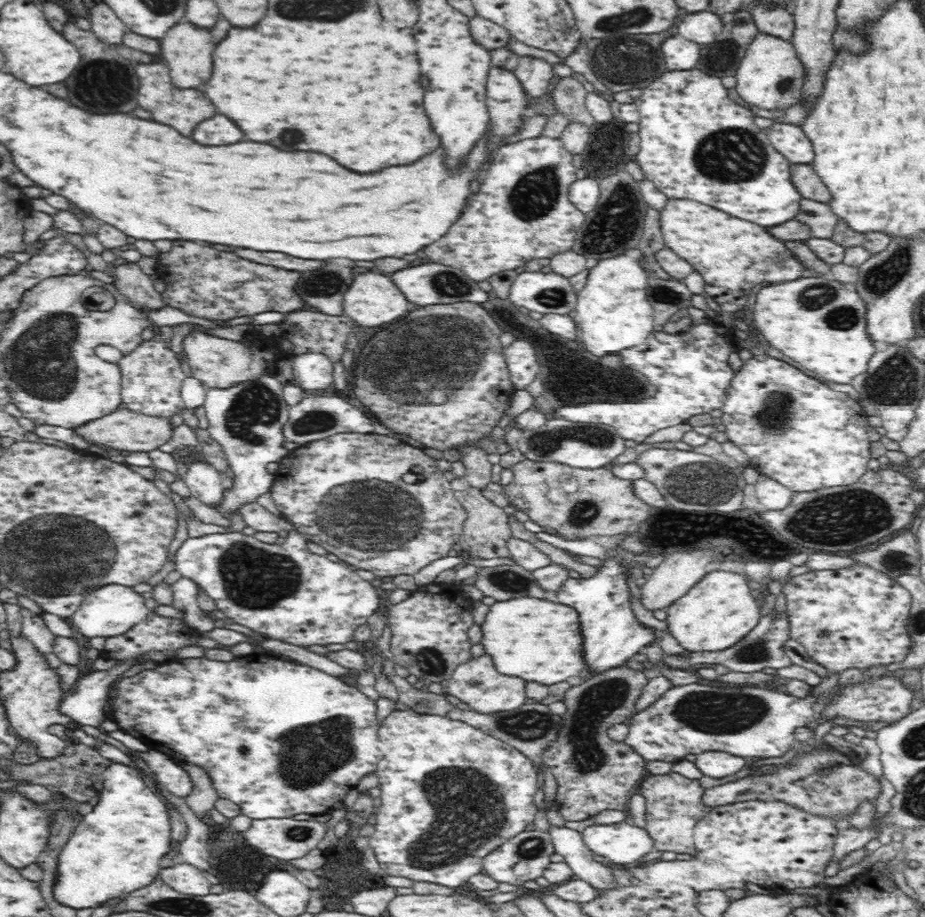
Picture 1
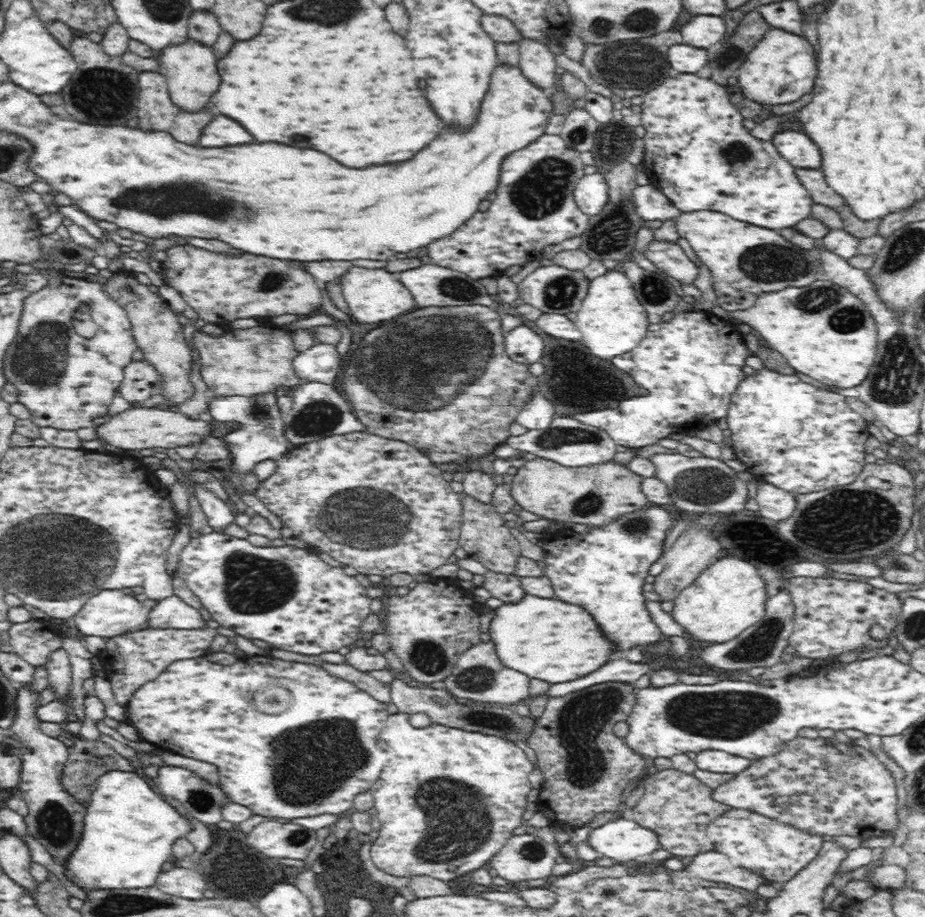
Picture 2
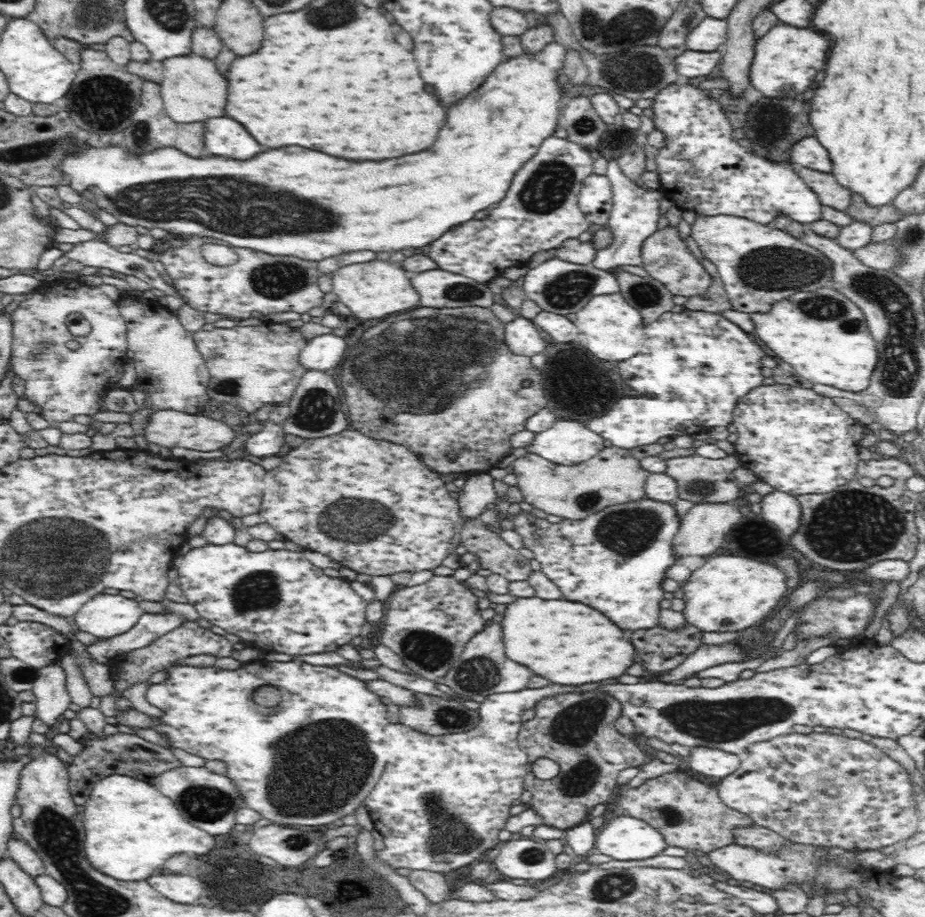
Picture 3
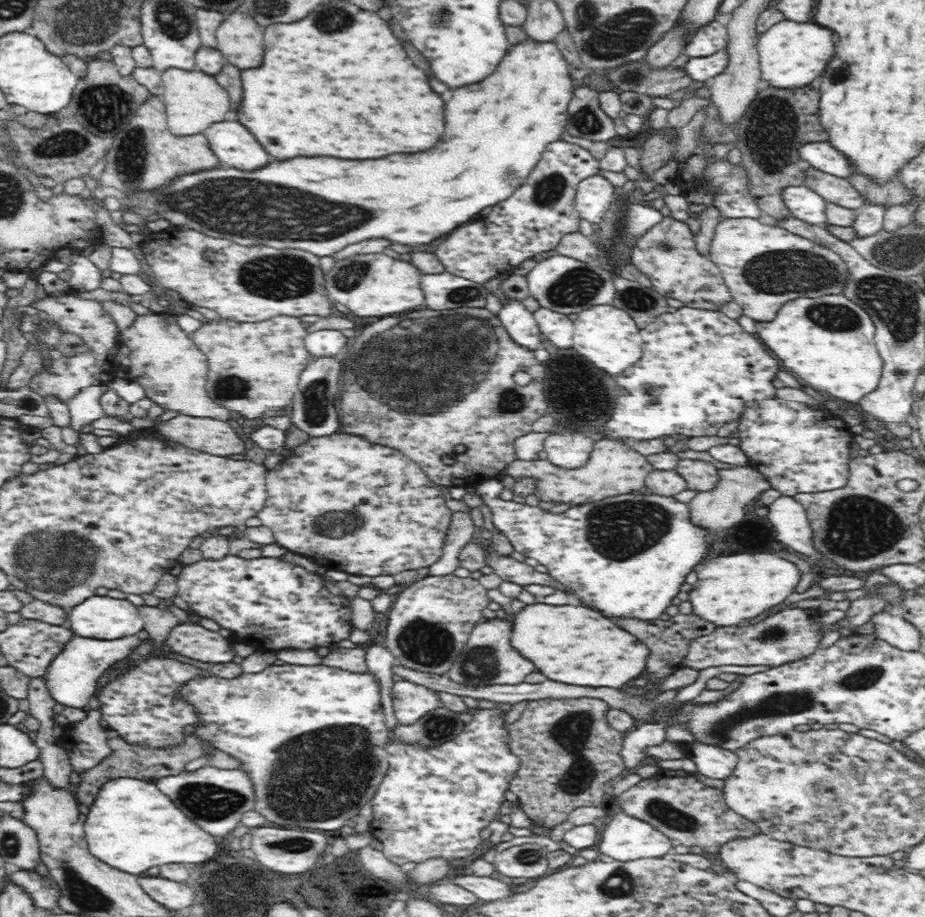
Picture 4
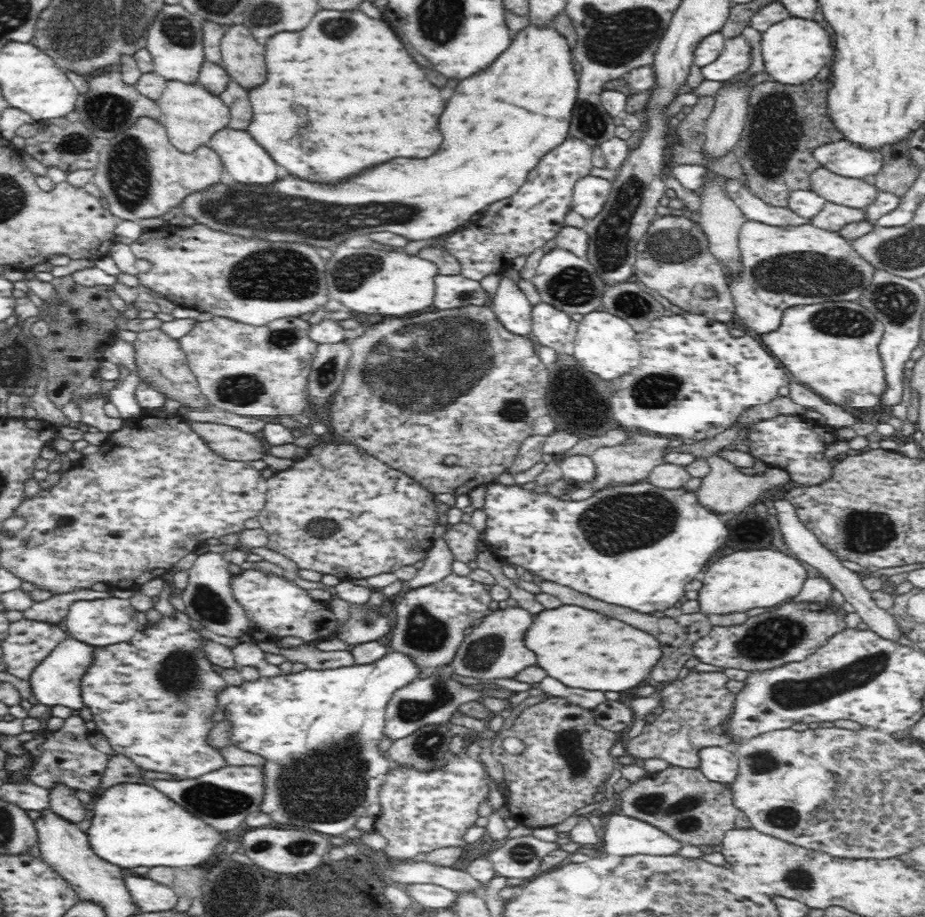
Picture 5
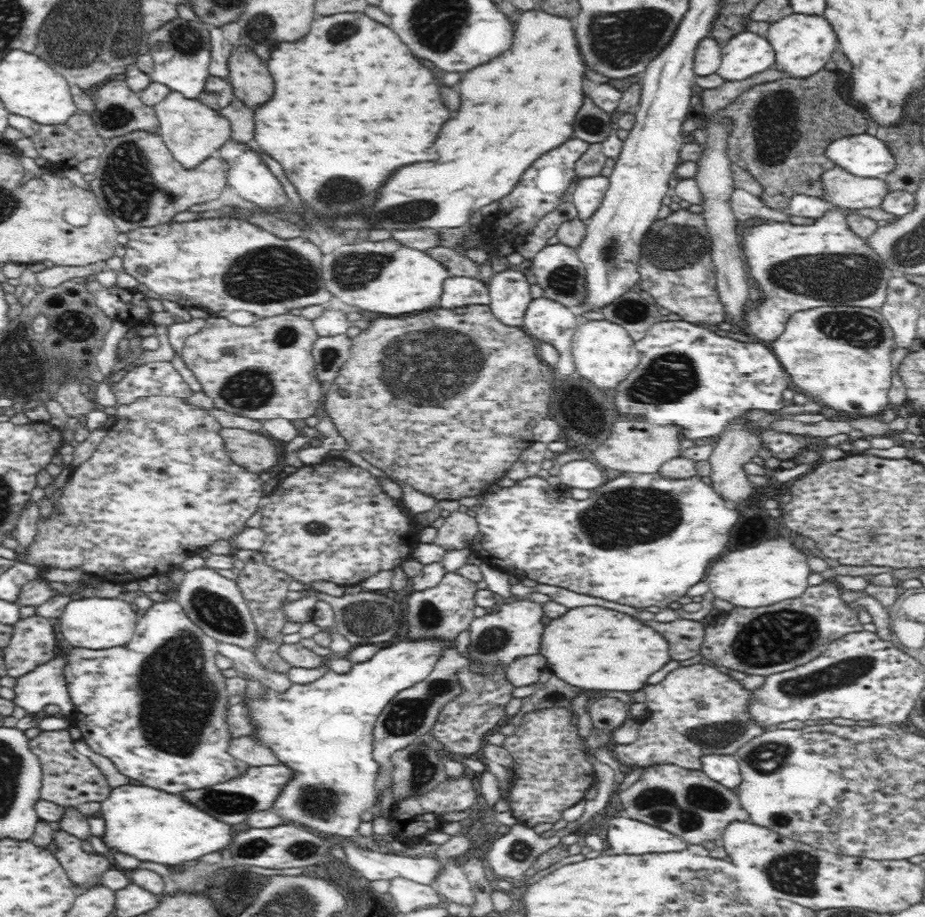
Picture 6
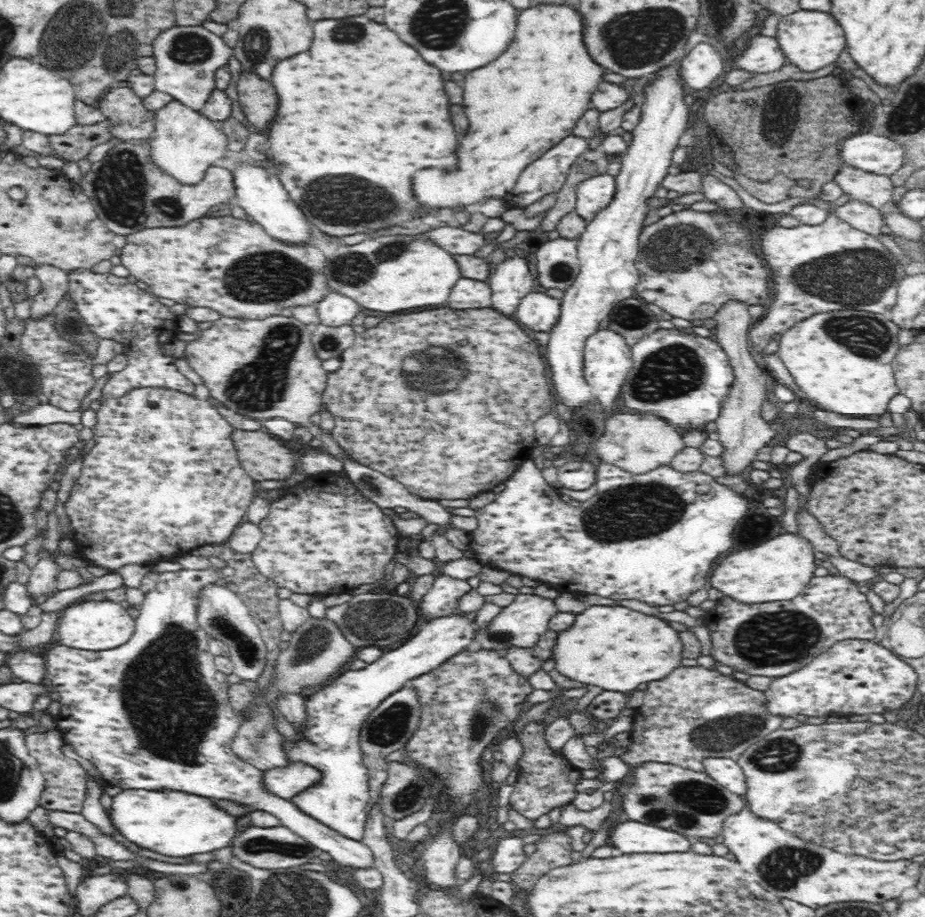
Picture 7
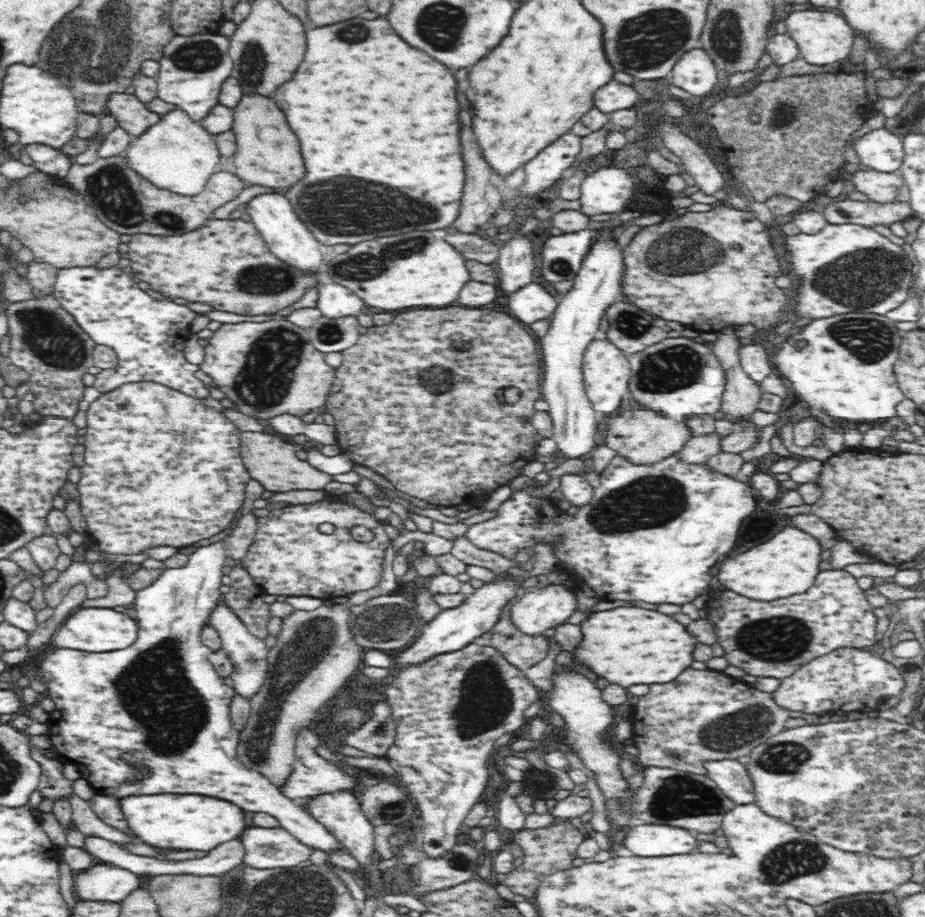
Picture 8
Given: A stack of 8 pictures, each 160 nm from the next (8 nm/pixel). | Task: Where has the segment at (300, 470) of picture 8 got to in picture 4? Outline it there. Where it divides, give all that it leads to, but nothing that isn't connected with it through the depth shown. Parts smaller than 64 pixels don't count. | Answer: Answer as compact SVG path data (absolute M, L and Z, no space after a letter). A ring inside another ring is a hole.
M178 414L157 422L155 427L162 436L170 437L189 449L216 456L244 453L244 440L236 434L233 422Z

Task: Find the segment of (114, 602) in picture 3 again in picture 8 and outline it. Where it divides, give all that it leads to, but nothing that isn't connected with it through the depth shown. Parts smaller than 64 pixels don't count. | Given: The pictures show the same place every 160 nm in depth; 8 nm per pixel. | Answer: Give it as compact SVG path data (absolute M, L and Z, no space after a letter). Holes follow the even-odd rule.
M77 608L57 627L52 640L60 648L84 652L108 652L130 646L137 639L137 622L125 612L113 608Z

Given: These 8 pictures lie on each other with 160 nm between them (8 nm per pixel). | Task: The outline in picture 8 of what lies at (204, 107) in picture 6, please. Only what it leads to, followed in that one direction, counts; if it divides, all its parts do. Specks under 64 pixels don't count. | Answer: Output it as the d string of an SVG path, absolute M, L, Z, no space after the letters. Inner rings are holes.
M176 107L176 110L172 110L168 114L162 114L161 119L156 124L149 126L146 132L137 136L136 144L125 153L125 156L129 158L131 167L138 174L141 174L158 188L165 188L170 192L183 194L184 196L194 196L194 194L204 190L210 176L217 171L221 154L214 134L204 128L198 121L192 120L187 112Z

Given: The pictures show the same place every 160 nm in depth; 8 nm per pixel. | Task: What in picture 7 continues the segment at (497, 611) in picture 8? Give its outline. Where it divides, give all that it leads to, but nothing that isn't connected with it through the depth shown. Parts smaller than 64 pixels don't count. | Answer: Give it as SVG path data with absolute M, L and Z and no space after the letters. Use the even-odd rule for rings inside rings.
M443 616L427 620L427 623L413 635L409 640L402 643L396 649L383 652L378 660L374 660L362 669L347 669L334 679L327 683L321 691L314 692L313 696L305 698L306 721L296 728L298 738L285 738L284 748L288 754L289 763L300 762L301 764L312 766L320 771L320 780L306 790L302 789L296 796L290 798L295 805L307 816L318 820L321 824L332 828L340 835L352 840L362 840L365 832L365 823L368 819L369 799L369 770L364 765L364 752L360 747L359 734L368 720L368 716L382 704L386 698L389 698L398 692L414 678L422 676L438 665L444 664L450 657L464 651L474 639L474 628L466 616Z

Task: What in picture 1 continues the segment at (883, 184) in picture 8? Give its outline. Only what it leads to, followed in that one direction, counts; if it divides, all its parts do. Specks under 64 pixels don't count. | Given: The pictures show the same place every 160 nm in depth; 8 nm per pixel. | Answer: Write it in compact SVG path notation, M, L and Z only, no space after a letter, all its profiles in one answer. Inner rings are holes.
M811 164L790 165L790 179L802 199L814 200L820 203L830 201L830 191L822 179L814 172Z

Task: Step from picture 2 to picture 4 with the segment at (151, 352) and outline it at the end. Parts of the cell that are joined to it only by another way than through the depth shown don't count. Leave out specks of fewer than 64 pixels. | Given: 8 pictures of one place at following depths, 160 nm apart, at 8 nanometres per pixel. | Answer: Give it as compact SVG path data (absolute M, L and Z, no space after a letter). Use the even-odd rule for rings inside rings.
M169 312L138 314L134 322L120 332L120 343L130 349L127 379L138 383L145 390L145 396L164 410L234 423L234 414L226 412L227 409L208 396L207 358L195 347L176 318Z

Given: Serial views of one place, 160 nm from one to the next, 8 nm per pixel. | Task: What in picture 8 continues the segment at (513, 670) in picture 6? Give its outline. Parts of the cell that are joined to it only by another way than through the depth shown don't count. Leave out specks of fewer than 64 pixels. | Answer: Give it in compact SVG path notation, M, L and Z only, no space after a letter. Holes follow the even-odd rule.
M505 608L501 619L491 629L492 646L516 668L525 672L534 664L544 660L550 650L545 635L530 636L518 630L510 621L510 609Z

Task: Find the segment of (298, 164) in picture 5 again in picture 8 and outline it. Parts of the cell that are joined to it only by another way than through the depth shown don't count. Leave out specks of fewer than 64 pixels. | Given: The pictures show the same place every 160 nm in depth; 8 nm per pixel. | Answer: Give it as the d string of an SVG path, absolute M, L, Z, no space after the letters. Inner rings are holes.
M356 17L325 27L314 26L306 30L306 38L308 50L306 50L302 64L298 66L298 72L294 72L294 80L290 80L290 84L286 84L286 88L280 86L272 95L276 104L286 114L286 120L288 120L292 132L298 136L298 142L302 148L302 158L306 162L306 176L284 192L286 199L293 205L296 215L306 224L319 243L326 245L329 250L337 244L346 243L352 246L377 237L407 234L408 232L434 231L441 234L441 229L450 226L459 216L460 198L462 198L462 186L464 186L464 162L462 162L462 154L460 154L462 148L460 148L460 138L458 138L460 106L456 100L456 80L450 74L450 70L444 64L440 64L438 60L434 60L434 58L426 56L424 52L406 44L396 32L388 32L388 24L382 24L380 18L366 20L366 18ZM372 48L376 52L382 50L388 56L370 54Z

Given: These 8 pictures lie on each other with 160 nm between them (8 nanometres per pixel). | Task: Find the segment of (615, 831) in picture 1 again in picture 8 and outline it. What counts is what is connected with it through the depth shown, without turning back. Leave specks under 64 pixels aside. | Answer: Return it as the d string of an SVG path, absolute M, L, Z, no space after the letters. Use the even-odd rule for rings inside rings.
M642 824L627 830L623 846L636 856L672 856L694 852L695 834L682 828Z

